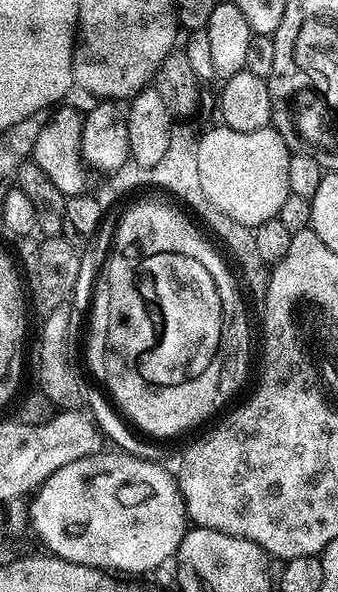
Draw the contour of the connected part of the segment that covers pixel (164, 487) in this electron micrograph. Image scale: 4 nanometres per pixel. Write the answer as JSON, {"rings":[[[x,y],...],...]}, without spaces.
{"rings":[[[101,451],[90,455],[86,459],[78,459],[74,463],[66,463],[66,467],[62,467],[58,471],[54,471],[54,475],[50,475],[50,479],[46,479],[40,488],[31,494],[30,504],[27,506],[27,520],[30,522],[30,529],[36,532],[36,537],[45,545],[47,552],[53,557],[61,557],[70,563],[78,563],[79,565],[89,565],[91,569],[99,569],[101,571],[113,571],[117,569],[120,573],[148,573],[151,569],[156,569],[159,565],[164,565],[173,560],[178,551],[178,547],[182,543],[186,532],[186,514],[184,512],[183,498],[181,497],[177,482],[163,469],[162,466],[156,465],[155,460],[143,461],[129,453],[119,451]]]}

